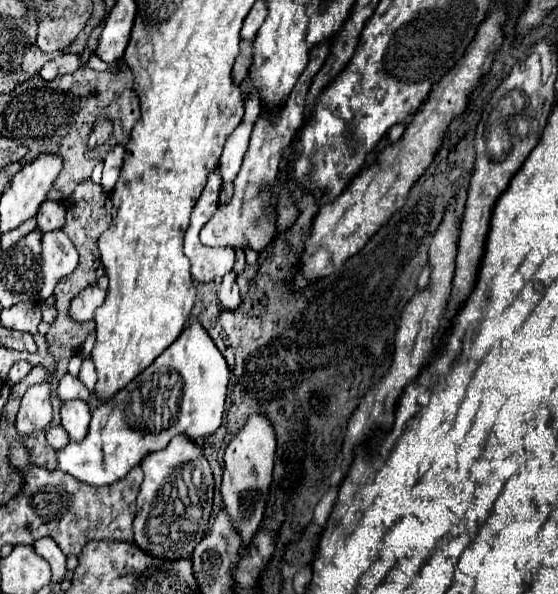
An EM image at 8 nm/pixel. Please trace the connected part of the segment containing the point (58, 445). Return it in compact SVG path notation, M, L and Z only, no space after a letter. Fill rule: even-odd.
M52 426L48 432L46 432L46 440L48 444L54 448L54 450L62 450L64 444L68 442L68 436L64 432L62 426Z

